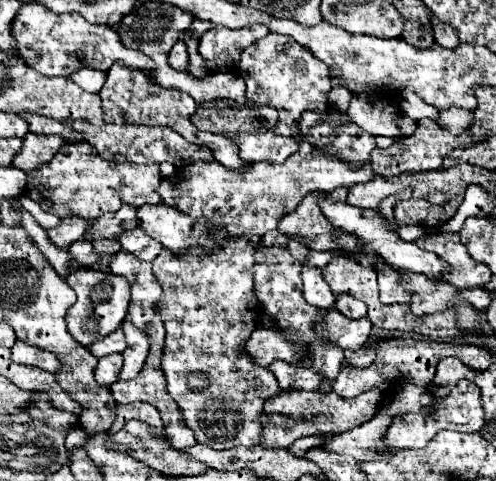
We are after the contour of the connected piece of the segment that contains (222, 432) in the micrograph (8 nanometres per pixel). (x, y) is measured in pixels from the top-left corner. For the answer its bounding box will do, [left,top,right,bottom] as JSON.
[153,143,375,449]

